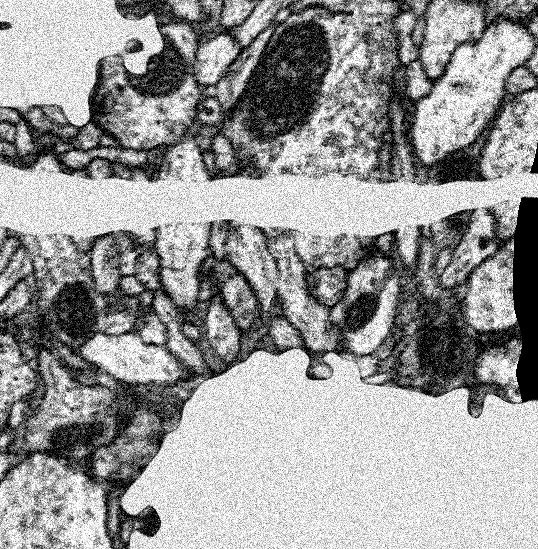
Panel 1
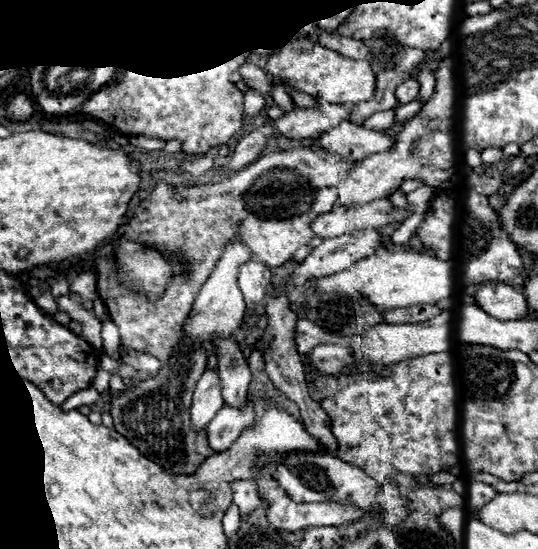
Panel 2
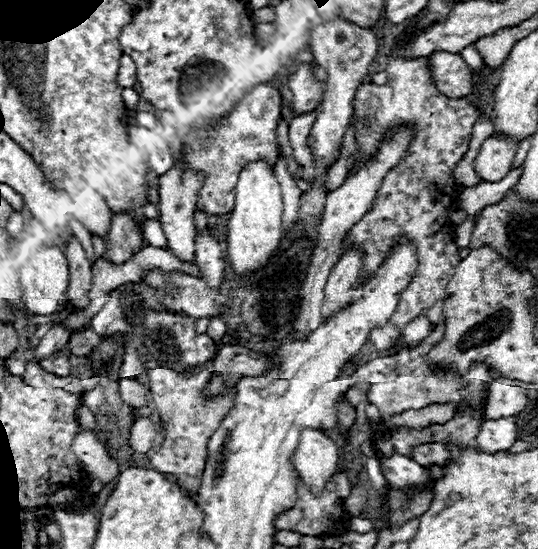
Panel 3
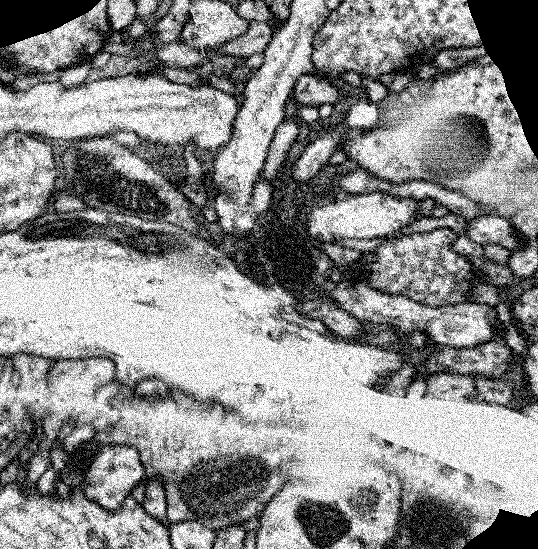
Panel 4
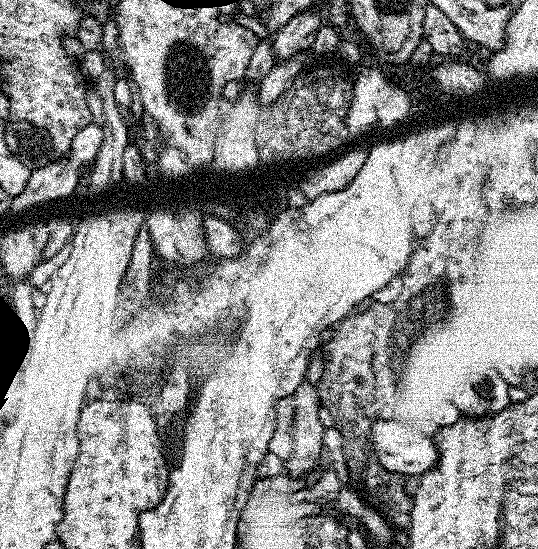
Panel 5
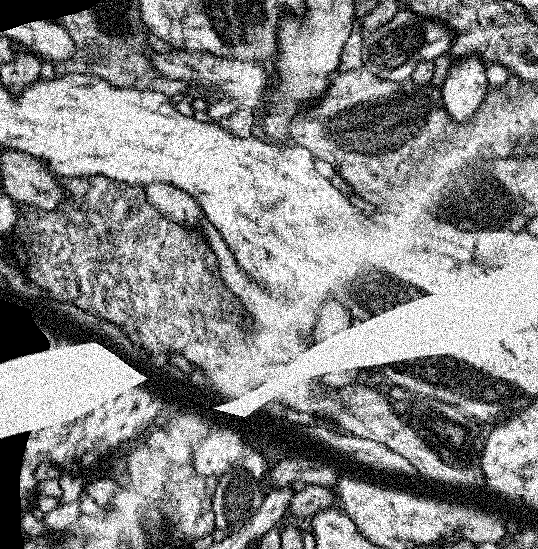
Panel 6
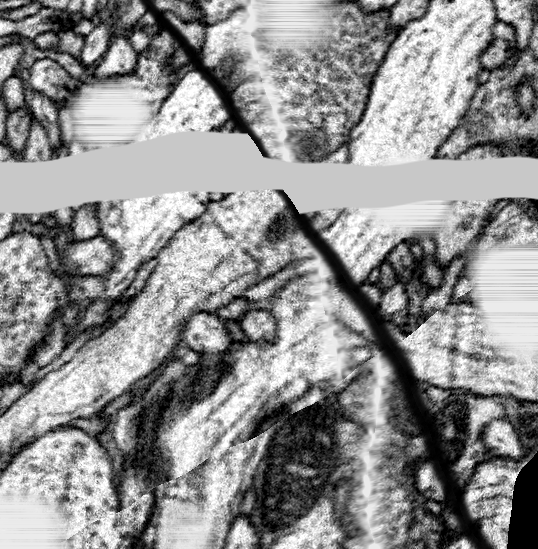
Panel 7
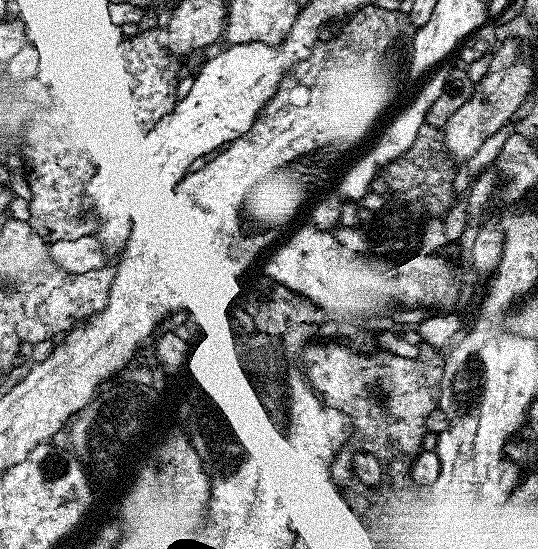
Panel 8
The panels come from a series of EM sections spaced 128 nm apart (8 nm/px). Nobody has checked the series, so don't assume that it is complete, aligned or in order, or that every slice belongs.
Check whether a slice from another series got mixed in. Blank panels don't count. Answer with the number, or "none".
none

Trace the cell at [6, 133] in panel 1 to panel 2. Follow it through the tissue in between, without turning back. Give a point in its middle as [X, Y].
[407, 92]

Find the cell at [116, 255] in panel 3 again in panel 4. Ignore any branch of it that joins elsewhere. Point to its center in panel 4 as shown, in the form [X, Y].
[313, 91]

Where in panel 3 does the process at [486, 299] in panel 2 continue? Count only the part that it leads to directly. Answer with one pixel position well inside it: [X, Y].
[307, 91]

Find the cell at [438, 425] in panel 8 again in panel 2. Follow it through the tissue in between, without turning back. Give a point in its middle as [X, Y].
[229, 422]

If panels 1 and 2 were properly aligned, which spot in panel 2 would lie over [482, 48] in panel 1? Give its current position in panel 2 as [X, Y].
[512, 546]

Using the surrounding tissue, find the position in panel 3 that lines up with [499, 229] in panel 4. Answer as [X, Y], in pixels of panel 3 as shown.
[313, 60]

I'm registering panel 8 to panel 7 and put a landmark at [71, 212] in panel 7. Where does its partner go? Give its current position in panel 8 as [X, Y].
[24, 220]

